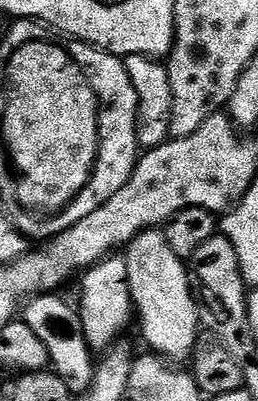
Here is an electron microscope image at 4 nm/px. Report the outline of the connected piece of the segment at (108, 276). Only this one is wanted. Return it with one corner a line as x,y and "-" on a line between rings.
108,256
89,267
82,275
83,287
80,288
77,309
81,324
84,325
85,340
92,351
107,352
120,341
119,338
133,322
133,303
129,288
127,260
123,256

